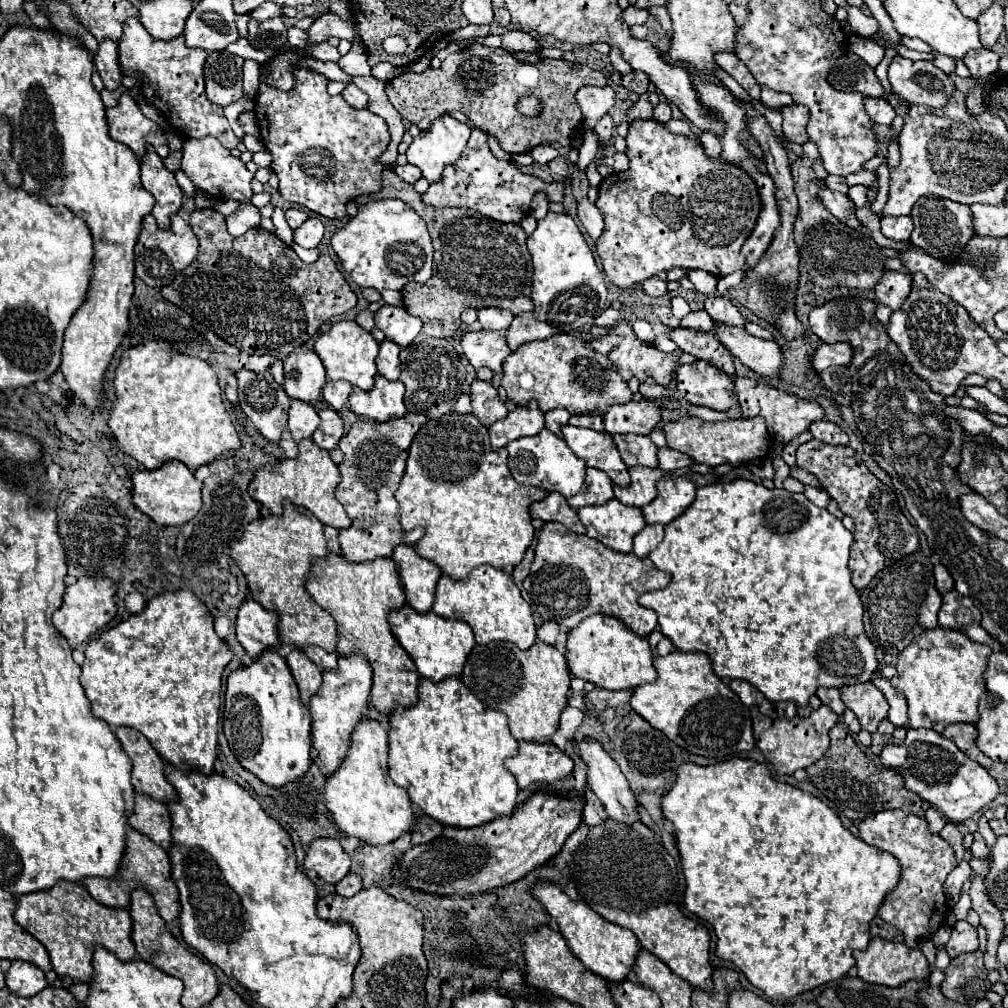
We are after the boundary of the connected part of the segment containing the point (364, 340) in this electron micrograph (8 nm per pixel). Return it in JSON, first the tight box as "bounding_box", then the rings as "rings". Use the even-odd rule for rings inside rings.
{"bounding_box":[315,320,379,390],"rings":[[[353,320],[337,322],[329,330],[321,332],[315,340],[315,352],[323,360],[329,380],[347,380],[353,386],[359,386],[363,390],[373,388],[375,374],[377,374],[375,358],[379,352],[379,344],[371,336],[371,332],[363,330],[357,322],[353,322]]]}

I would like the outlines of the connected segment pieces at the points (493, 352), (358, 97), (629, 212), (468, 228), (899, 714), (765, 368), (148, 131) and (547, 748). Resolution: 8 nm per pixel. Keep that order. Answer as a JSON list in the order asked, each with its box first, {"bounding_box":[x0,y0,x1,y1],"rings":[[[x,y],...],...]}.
[{"bounding_box":[461,330,511,372],"rings":[[[475,330],[467,332],[461,338],[461,346],[465,350],[465,356],[473,368],[489,368],[493,372],[501,372],[503,360],[511,354],[505,330],[493,332],[493,330]]]},{"bounding_box":[343,86,367,110],"rings":[[[347,86],[345,92],[343,92],[343,98],[347,100],[349,106],[361,110],[361,108],[367,108],[367,94],[361,92],[357,86]]]},{"bounding_box":[595,120,761,288],"rings":[[[633,120],[625,140],[629,170],[609,174],[601,182],[599,198],[595,202],[605,220],[605,232],[601,234],[601,240],[597,240],[597,254],[601,258],[607,280],[619,288],[631,288],[655,276],[655,272],[667,272],[671,268],[699,268],[717,278],[739,272],[745,264],[741,246],[753,232],[761,212],[761,196],[753,178],[749,178],[749,174],[735,164],[709,158],[699,140],[673,134],[657,120]]]},{"bounding_box":[353,168,533,346],"rings":[[[387,168],[383,170],[381,192],[375,196],[361,196],[353,202],[365,204],[369,200],[387,200],[387,198],[403,200],[427,222],[427,230],[431,234],[433,250],[435,250],[431,280],[427,280],[425,284],[409,282],[401,290],[405,310],[413,316],[419,316],[423,322],[423,330],[415,338],[413,345],[418,346],[426,338],[451,338],[461,326],[461,312],[465,308],[479,310],[481,306],[499,306],[499,308],[511,310],[513,314],[533,310],[533,302],[531,302],[531,256],[529,256],[527,244],[525,244],[527,234],[523,232],[523,228],[519,224],[505,224],[505,222],[489,220],[487,216],[481,216],[479,212],[473,212],[469,208],[433,208],[433,206],[427,206],[421,200],[421,194],[417,194],[411,184],[403,182],[393,170],[387,170]]]},{"bounding_box":[871,674,909,728],"rings":[[[875,674],[871,682],[873,682],[873,684],[885,694],[885,698],[887,698],[887,704],[889,704],[889,714],[887,714],[887,718],[889,718],[889,722],[891,722],[893,726],[897,726],[897,728],[909,728],[907,700],[905,700],[905,696],[899,694],[899,692],[891,686],[891,682],[889,682],[887,678],[881,678],[879,674]]]},{"bounding_box":[715,324,783,378],"rings":[[[715,324],[715,334],[719,342],[761,376],[779,378],[779,368],[783,364],[783,352],[773,340],[763,340],[751,336],[745,328]]]},{"bounding_box":[107,92,169,158],"rings":[[[123,92],[117,106],[107,108],[107,122],[109,122],[109,136],[129,146],[137,158],[145,154],[147,144],[151,144],[161,158],[169,154],[163,130],[153,120],[141,114],[137,102],[129,96],[129,92]]]},{"bounding_box":[505,742,573,788],"rings":[[[519,742],[517,756],[505,760],[505,768],[515,776],[519,788],[529,788],[533,782],[555,782],[567,778],[573,770],[573,760],[555,744]]]}]

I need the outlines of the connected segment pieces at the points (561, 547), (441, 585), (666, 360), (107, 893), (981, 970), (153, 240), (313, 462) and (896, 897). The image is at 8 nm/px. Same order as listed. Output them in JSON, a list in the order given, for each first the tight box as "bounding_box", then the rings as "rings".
[{"bounding_box":[523,522,671,638],"rings":[[[545,522],[539,530],[535,560],[531,564],[529,576],[523,582],[523,588],[541,618],[553,620],[567,630],[575,628],[585,616],[601,612],[607,616],[615,616],[637,636],[645,638],[655,630],[657,614],[639,606],[637,600],[641,594],[665,588],[665,584],[669,582],[671,576],[667,572],[647,568],[645,562],[633,552],[621,554],[609,550],[589,536],[567,530],[559,522]]]},{"bounding_box":[433,566,535,650],"rings":[[[477,566],[463,580],[441,574],[435,588],[433,610],[443,618],[457,618],[467,622],[475,632],[477,644],[509,640],[521,650],[529,650],[535,642],[535,622],[531,616],[531,606],[523,600],[513,578],[503,570],[495,570],[493,566]]]},{"bounding_box":[589,322,683,384],"rings":[[[619,322],[615,324],[605,336],[599,336],[599,338],[591,338],[589,342],[589,348],[605,354],[611,362],[613,362],[613,370],[619,372],[619,376],[629,382],[631,378],[637,378],[639,382],[645,382],[647,378],[653,378],[657,384],[671,384],[673,376],[675,376],[675,370],[679,368],[679,356],[683,354],[679,348],[665,354],[661,350],[657,350],[655,346],[651,344],[645,344],[637,338],[637,334],[633,332],[631,324],[629,322]]]},{"bounding_box":[83,828,179,922],"rings":[[[129,828],[127,832],[127,846],[125,846],[125,856],[121,860],[121,872],[117,872],[117,876],[113,876],[113,880],[97,880],[97,878],[85,878],[83,886],[89,890],[89,894],[105,904],[105,906],[127,906],[127,898],[129,892],[135,888],[143,888],[145,892],[151,894],[151,898],[155,900],[157,912],[161,914],[161,918],[165,922],[177,922],[179,916],[179,892],[171,880],[171,862],[167,852],[153,844],[153,840],[149,840],[145,834]]]},{"bounding_box":[941,950,991,1006],"rings":[[[979,950],[961,954],[957,960],[951,958],[951,964],[945,970],[945,980],[941,982],[943,996],[973,1006],[977,1000],[985,998],[989,988],[991,984],[987,982],[983,954]]]},{"bounding_box":[135,214,199,288],"rings":[[[151,214],[143,218],[141,234],[137,236],[135,244],[135,276],[139,276],[151,288],[163,288],[177,276],[185,266],[189,266],[197,258],[199,240],[193,234],[189,222],[185,222],[179,214],[171,216],[171,226],[167,230],[157,228]]]},{"bounding_box":[249,438,351,530],"rings":[[[309,438],[299,442],[297,458],[285,458],[273,466],[267,464],[257,468],[249,484],[249,494],[255,502],[267,506],[273,514],[281,514],[283,500],[291,500],[293,504],[307,508],[321,524],[341,530],[341,528],[349,528],[351,522],[343,506],[333,496],[333,490],[337,488],[339,482],[341,482],[341,474],[337,464],[329,458],[329,452],[317,448],[317,444],[313,444],[313,440]]]},{"bounding_box":[859,810,957,948],"rings":[[[883,810],[867,816],[859,824],[859,838],[871,846],[877,846],[879,850],[893,854],[899,860],[901,880],[897,882],[897,888],[893,888],[879,904],[879,916],[903,932],[905,944],[909,948],[917,948],[917,940],[921,936],[935,934],[949,910],[943,882],[957,866],[953,848],[939,834],[929,830],[925,818],[901,810]]]}]

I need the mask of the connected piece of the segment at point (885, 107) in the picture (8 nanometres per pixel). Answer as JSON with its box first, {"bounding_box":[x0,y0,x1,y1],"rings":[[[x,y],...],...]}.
{"bounding_box":[865,98,895,126],"rings":[[[865,98],[865,112],[875,124],[889,126],[891,120],[895,118],[895,110],[885,98]]]}

